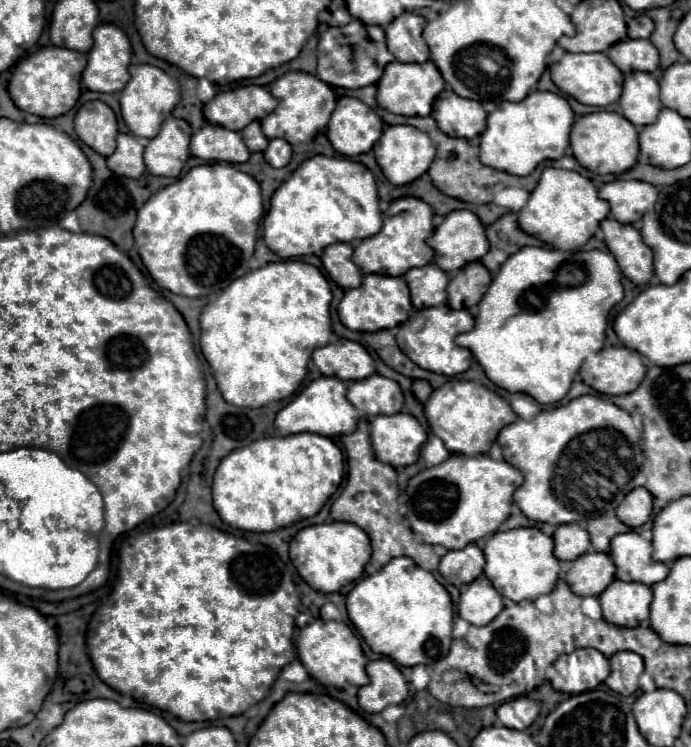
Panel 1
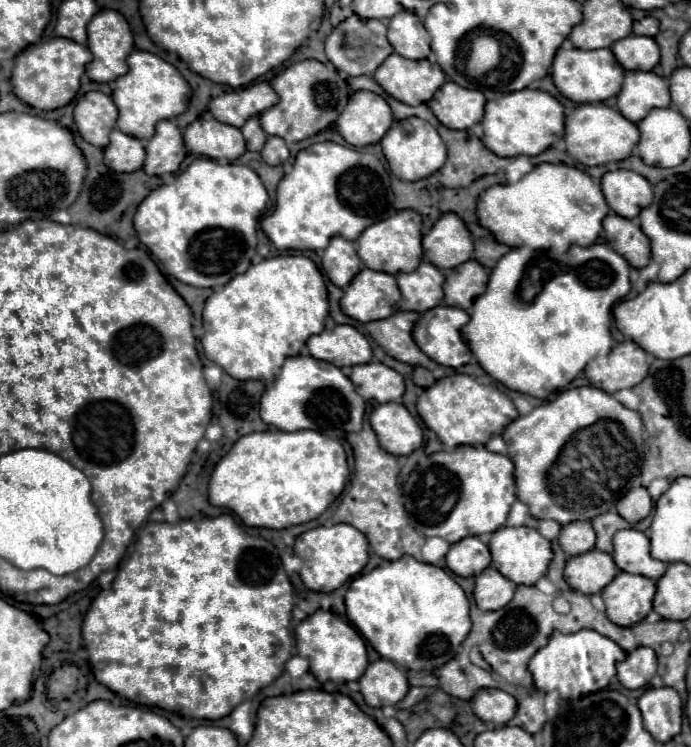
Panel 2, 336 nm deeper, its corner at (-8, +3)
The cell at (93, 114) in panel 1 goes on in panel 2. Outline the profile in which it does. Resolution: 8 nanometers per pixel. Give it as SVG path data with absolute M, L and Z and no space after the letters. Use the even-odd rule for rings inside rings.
M100 91L82 95L74 107L74 121L80 135L102 149L108 147L108 135L116 127L116 119L118 109L114 101Z

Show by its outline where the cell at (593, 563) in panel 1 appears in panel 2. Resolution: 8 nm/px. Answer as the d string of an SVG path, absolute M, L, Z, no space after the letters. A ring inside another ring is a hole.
M588 551L584 555L572 557L566 563L564 577L568 585L584 595L600 593L618 573L618 567L612 559L612 555L604 551Z

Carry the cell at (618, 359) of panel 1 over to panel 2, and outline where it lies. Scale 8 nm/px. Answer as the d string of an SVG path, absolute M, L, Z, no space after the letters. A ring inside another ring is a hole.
M622 341L606 357L592 359L584 373L594 387L616 393L638 385L648 375L648 355L636 343Z

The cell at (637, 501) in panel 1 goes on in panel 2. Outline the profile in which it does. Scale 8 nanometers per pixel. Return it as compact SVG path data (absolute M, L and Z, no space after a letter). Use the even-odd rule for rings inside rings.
M634 487L632 491L628 491L628 495L624 495L624 499L620 499L616 509L622 519L628 519L628 523L638 523L640 519L650 515L652 499L646 487Z

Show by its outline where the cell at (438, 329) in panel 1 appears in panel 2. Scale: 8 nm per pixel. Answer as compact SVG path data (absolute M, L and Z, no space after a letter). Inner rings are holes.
M438 305L434 307L432 311L426 311L418 323L414 325L414 339L416 339L416 345L430 357L434 359L436 363L440 365L446 365L446 367L462 367L466 365L470 359L472 359L472 351L468 349L468 345L464 343L462 335L460 335L460 327L464 323L468 323L468 313L460 307L448 307L448 305Z

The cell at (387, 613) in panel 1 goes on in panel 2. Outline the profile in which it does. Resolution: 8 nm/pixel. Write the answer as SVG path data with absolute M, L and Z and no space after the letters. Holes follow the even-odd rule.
M404 555L398 561L382 563L370 573L356 577L346 593L346 613L352 625L358 627L358 631L384 659L390 659L410 671L434 671L454 659L460 643L470 631L468 607L470 603L462 587L444 569L416 561L410 555Z

